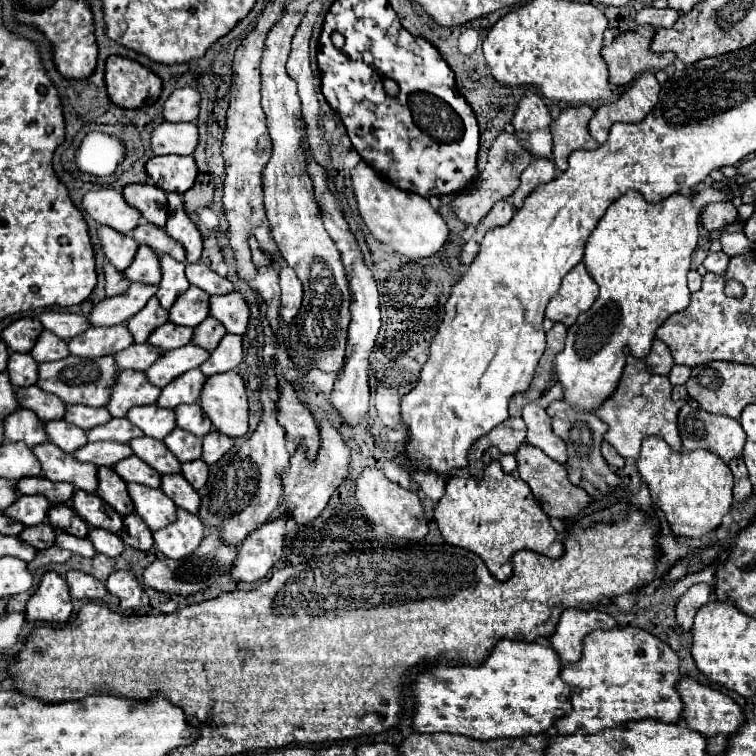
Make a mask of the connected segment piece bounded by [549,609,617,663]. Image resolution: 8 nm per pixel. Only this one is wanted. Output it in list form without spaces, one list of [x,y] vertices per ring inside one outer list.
[[[565,609],[557,623],[555,633],[549,637],[551,647],[563,663],[575,663],[583,651],[583,639],[595,629],[613,629],[615,619],[597,609]]]

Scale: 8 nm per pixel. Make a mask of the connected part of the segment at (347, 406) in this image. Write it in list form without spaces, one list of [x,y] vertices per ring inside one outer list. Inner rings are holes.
[[[307,151],[307,163],[309,163],[309,175],[315,183],[315,197],[317,203],[321,207],[321,215],[325,221],[325,229],[331,235],[331,239],[335,241],[339,253],[341,253],[341,261],[345,265],[345,273],[349,279],[349,291],[351,291],[351,323],[349,323],[349,333],[347,333],[347,349],[345,349],[345,363],[337,373],[335,379],[335,389],[331,393],[331,403],[335,405],[335,409],[339,411],[339,415],[349,423],[349,425],[357,425],[361,421],[361,415],[367,413],[369,409],[369,355],[375,347],[375,339],[381,327],[381,319],[379,319],[379,293],[377,293],[377,285],[375,279],[371,275],[371,271],[367,269],[367,265],[363,263],[363,253],[353,237],[353,233],[349,231],[349,225],[343,217],[343,213],[337,207],[337,199],[329,187],[329,177],[325,175],[325,169],[321,169],[311,153]]]

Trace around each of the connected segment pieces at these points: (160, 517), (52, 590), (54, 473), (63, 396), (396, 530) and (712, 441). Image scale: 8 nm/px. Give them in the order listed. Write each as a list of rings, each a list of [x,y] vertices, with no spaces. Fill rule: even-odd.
[[[129,483],[127,489],[135,503],[135,513],[147,523],[147,527],[157,531],[175,521],[177,507],[161,489],[151,489],[139,483]]]
[[[55,571],[43,575],[41,585],[27,601],[27,621],[65,623],[73,611],[69,585]]]
[[[51,441],[37,445],[35,449],[37,459],[43,467],[43,477],[49,481],[69,481],[77,489],[87,493],[95,493],[97,489],[97,465],[81,463],[71,453],[61,451]]]
[[[69,355],[53,363],[41,363],[37,385],[47,393],[55,393],[67,405],[81,403],[81,405],[91,405],[91,407],[105,407],[109,403],[111,385],[115,385],[117,373],[119,373],[119,367],[113,355],[105,355],[99,359],[83,359],[83,357]]]
[[[363,469],[363,473],[357,479],[357,489],[355,489],[359,505],[365,509],[369,519],[375,525],[385,527],[385,531],[391,537],[405,537],[405,539],[423,539],[429,533],[427,521],[425,521],[425,511],[423,505],[417,497],[417,493],[407,491],[399,487],[397,483],[389,481],[381,469]]]
[[[689,405],[679,411],[679,433],[683,451],[707,449],[727,465],[731,459],[741,457],[745,445],[745,431],[737,419],[705,413]]]

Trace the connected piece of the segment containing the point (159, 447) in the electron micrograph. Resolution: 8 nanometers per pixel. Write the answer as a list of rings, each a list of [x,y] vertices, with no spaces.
[[[141,437],[141,439],[133,439],[129,445],[139,459],[143,459],[147,465],[151,465],[161,475],[181,473],[179,459],[165,447],[163,441],[157,441],[153,437]]]

